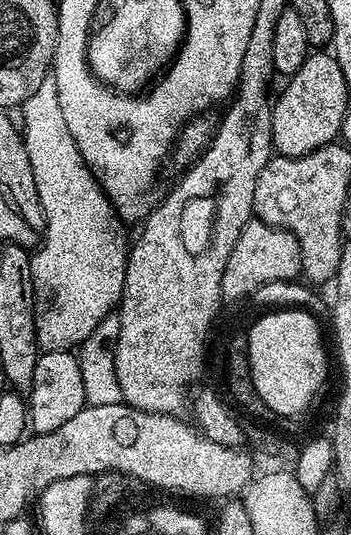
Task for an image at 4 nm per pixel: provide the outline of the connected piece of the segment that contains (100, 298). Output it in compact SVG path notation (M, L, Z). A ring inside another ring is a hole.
M47 80L41 87L31 95L23 104L25 110L25 126L23 122L23 137L27 148L27 160L31 160L31 172L35 176L35 188L39 192L41 207L45 213L45 236L40 248L31 258L31 276L33 277L33 300L35 303L35 328L37 329L37 344L42 351L46 350L67 350L72 351L80 347L95 332L103 319L110 317L118 309L125 291L125 274L129 269L129 254L131 251L131 238L125 235L126 223L117 214L115 207L109 202L105 190L97 182L97 178L91 172L91 168L83 160L79 150L79 144L75 142L75 136L71 134L71 128L67 128L67 119L63 116L63 107L59 104L59 92L57 84Z

